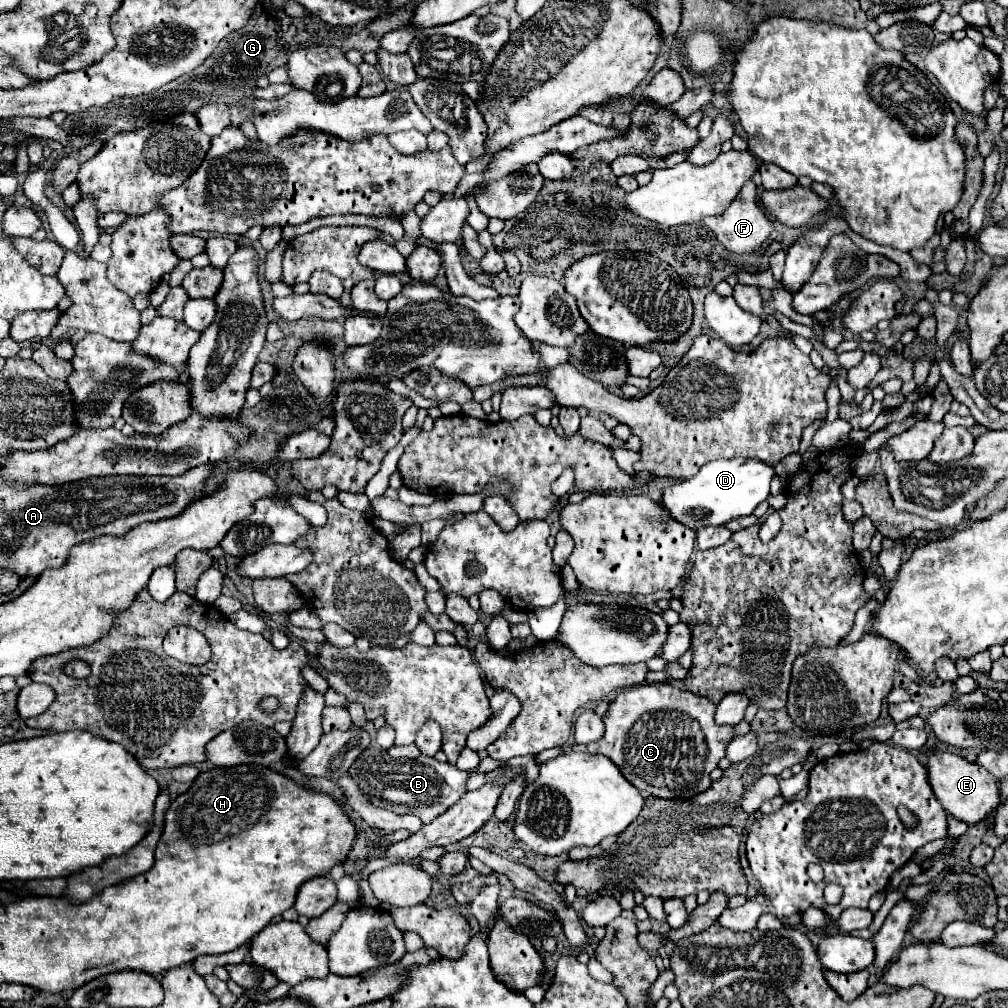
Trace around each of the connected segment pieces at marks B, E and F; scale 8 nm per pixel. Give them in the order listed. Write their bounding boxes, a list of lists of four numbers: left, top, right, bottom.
[[350,748,468,824],[926,752,1000,824],[702,180,774,255]]

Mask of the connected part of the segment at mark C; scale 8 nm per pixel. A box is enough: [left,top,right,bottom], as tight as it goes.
[588,682,734,800]

